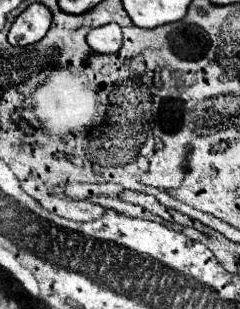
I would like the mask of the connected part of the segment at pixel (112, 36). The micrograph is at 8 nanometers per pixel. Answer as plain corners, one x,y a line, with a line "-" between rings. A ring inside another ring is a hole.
118,23
102,25
88,33
88,45
96,53
116,53
122,45
122,27

